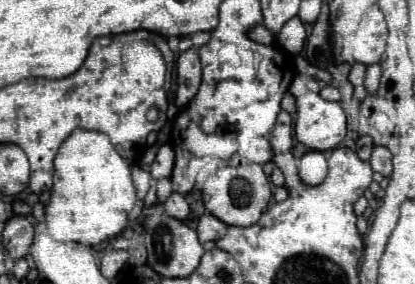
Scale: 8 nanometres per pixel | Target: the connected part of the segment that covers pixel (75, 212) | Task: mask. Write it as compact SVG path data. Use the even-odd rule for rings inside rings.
M75 129L59 147L55 157L55 183L51 189L51 201L45 207L47 231L57 241L75 241L83 245L97 245L105 239L115 237L127 227L127 215L135 207L135 187L131 179L131 167L115 151L111 139L101 131Z

